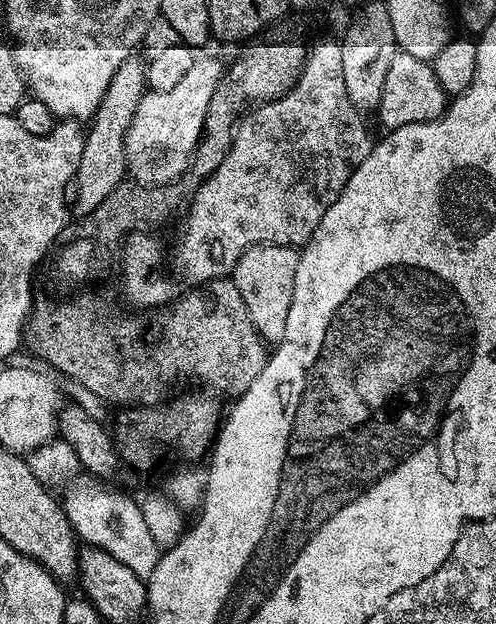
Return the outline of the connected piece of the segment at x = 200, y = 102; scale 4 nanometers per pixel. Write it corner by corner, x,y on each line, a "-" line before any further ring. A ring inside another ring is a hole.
199,59
193,67
189,67
185,79
181,79
181,83
174,87
169,87
169,91
153,89
144,93
141,103
137,103
137,111
133,111
133,123
129,123
129,131
125,135
127,171
138,184
162,187
178,181
187,172
195,148
203,138
203,124
209,111
209,99
213,99
213,91
219,86
220,76
221,69
219,70
217,62

